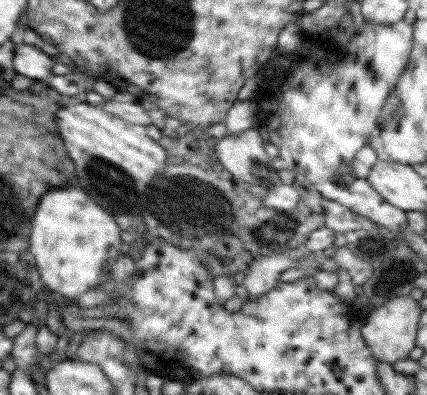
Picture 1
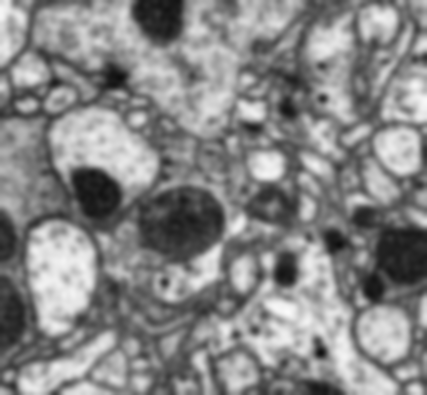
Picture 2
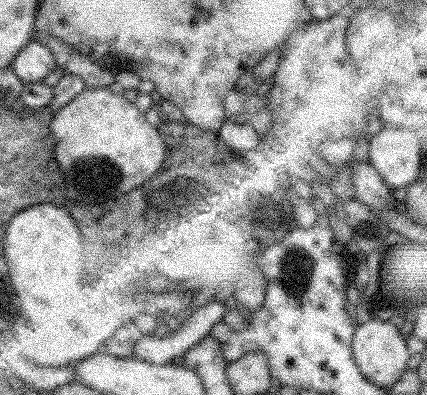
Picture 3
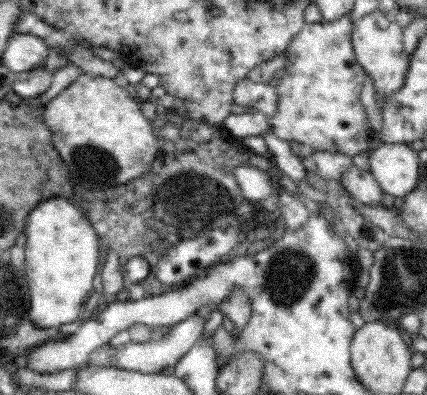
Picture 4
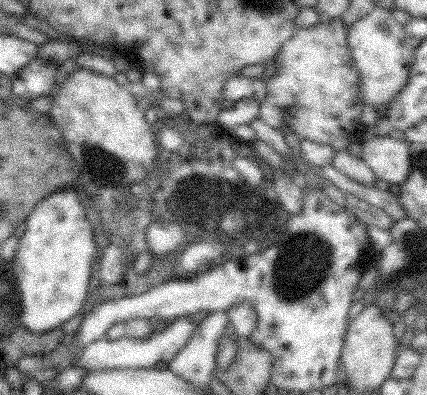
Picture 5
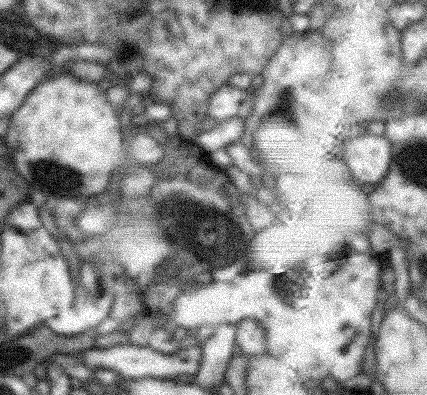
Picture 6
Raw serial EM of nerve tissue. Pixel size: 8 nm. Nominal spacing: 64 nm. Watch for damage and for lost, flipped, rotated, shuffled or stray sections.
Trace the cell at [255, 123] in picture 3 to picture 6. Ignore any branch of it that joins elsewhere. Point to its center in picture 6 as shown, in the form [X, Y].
[227, 103]

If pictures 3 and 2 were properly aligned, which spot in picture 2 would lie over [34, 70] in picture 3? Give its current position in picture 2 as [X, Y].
[26, 78]

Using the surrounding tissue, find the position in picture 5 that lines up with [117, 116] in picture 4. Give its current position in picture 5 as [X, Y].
[123, 123]

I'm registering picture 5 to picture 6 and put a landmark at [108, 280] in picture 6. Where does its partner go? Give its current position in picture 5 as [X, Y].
[128, 263]

